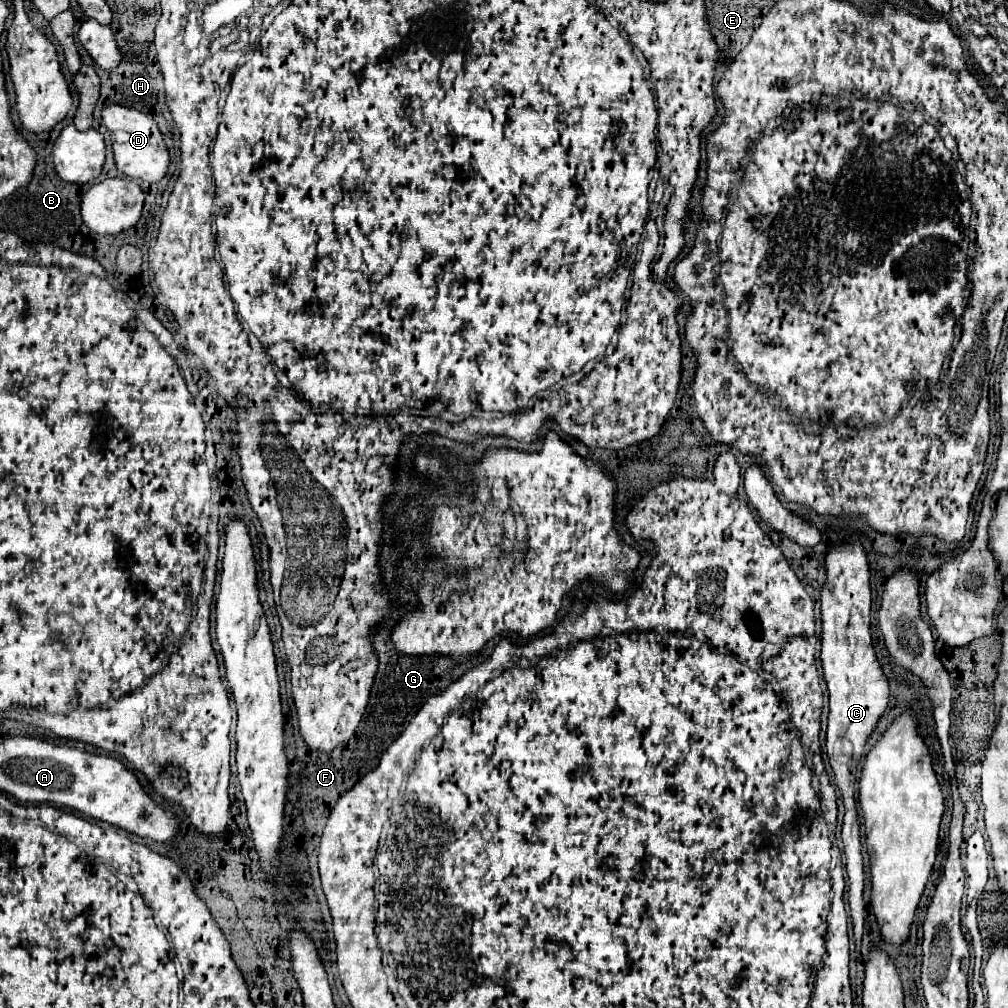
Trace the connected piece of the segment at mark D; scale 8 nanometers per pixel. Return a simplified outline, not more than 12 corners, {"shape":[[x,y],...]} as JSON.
{"shape":[[107,105],[119,173],[167,175],[169,151],[151,115]]}

